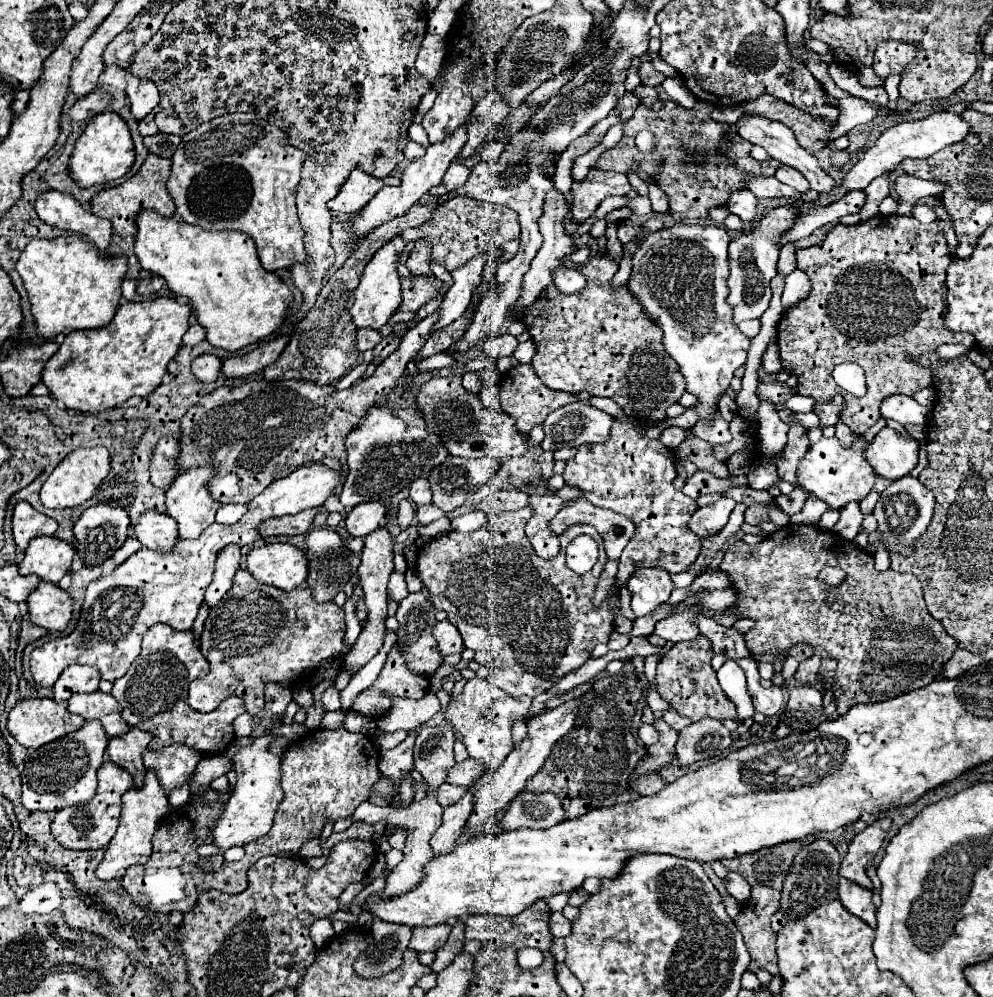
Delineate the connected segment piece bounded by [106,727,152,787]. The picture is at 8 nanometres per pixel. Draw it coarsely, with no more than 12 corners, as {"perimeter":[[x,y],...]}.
{"perimeter":[[138,727],[108,741],[108,757],[136,787],[144,783],[142,751],[152,733]]}

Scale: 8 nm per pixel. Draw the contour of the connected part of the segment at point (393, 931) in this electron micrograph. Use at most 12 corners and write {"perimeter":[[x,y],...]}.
{"perimeter":[[374,917],[374,943],[356,973],[380,977],[400,965],[410,927]]}

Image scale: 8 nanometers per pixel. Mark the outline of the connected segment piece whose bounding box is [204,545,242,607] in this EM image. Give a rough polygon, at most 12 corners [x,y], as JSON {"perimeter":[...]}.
{"perimeter":[[240,545],[218,553],[204,601],[214,607],[240,569]]}

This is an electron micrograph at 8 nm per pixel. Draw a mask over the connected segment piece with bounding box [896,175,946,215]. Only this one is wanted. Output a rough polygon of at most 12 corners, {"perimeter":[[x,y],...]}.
{"perimeter":[[900,175],[898,213],[912,215],[918,199],[944,193],[944,183]]}

